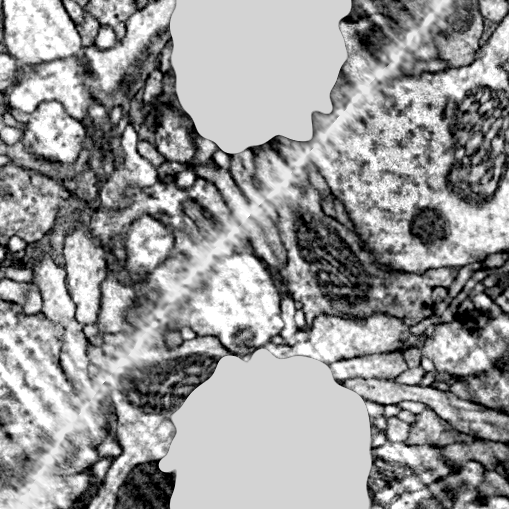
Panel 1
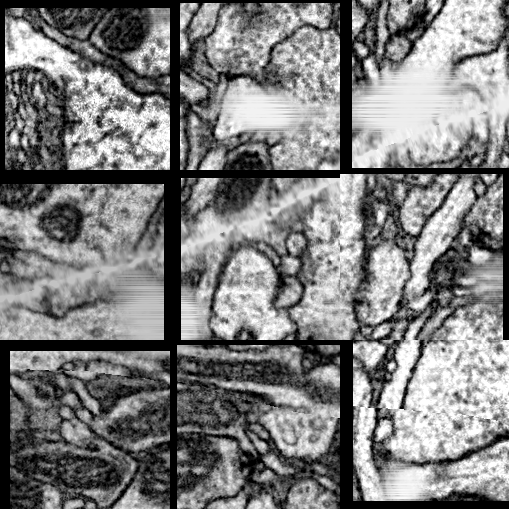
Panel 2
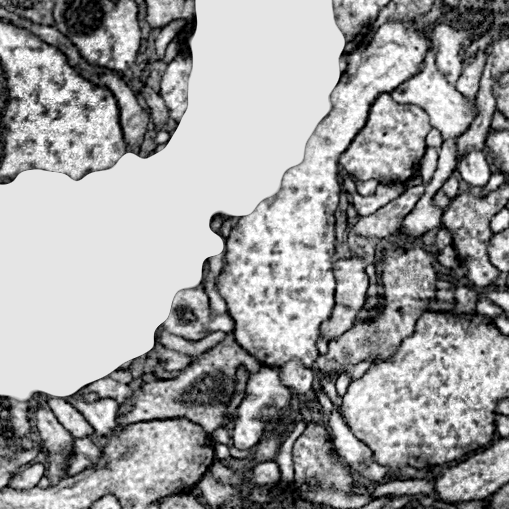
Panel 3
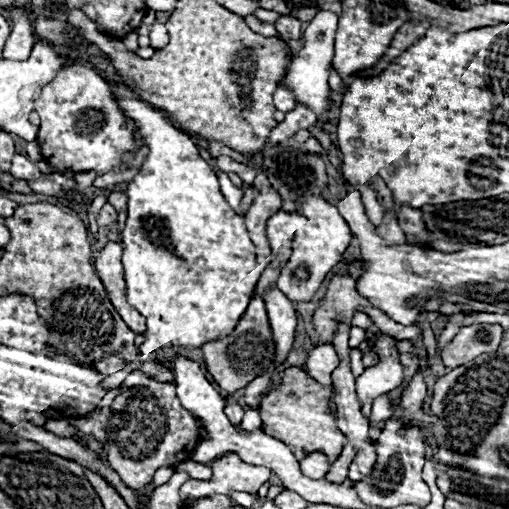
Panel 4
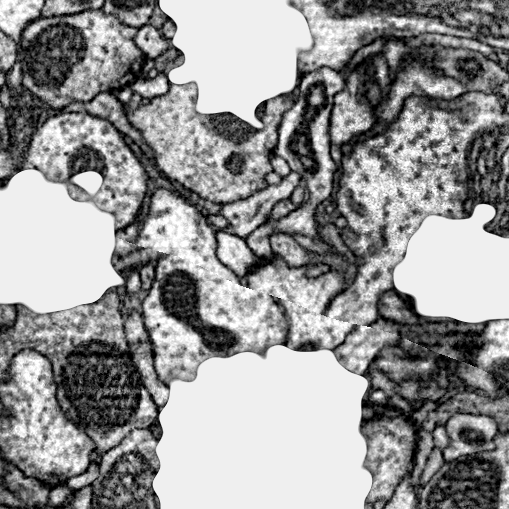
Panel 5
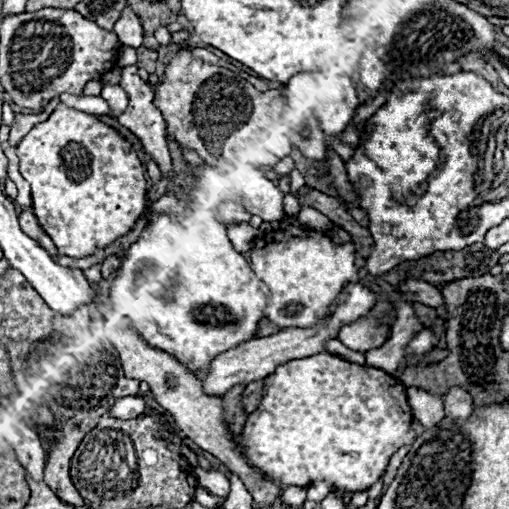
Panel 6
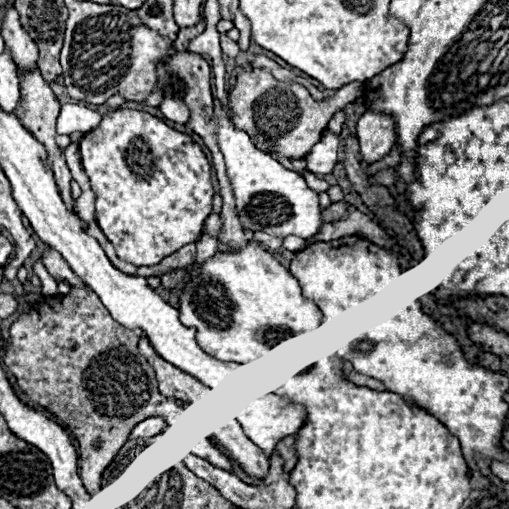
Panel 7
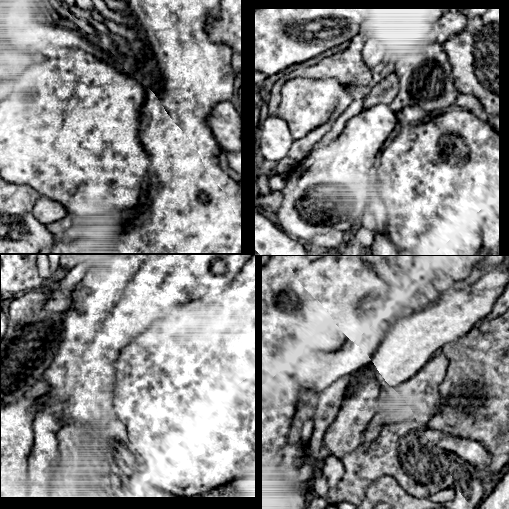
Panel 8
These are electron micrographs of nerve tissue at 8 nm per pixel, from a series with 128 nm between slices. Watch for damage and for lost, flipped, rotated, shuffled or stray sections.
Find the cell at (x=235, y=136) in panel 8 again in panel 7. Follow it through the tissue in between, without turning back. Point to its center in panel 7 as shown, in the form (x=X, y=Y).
(x=375, y=133)

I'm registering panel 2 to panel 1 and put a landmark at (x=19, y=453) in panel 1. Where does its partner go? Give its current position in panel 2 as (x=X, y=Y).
(x=435, y=435)

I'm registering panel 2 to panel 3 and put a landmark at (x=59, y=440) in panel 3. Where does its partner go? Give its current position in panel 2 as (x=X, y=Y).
(x=105, y=463)

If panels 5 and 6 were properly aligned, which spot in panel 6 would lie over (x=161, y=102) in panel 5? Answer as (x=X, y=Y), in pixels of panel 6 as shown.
(x=150, y=100)

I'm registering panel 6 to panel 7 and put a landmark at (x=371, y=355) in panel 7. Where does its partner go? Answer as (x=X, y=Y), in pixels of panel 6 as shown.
(x=313, y=311)

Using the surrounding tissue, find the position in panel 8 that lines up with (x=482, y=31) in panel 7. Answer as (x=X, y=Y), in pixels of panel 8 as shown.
(x=113, y=5)

